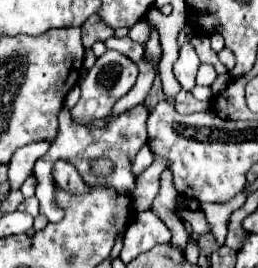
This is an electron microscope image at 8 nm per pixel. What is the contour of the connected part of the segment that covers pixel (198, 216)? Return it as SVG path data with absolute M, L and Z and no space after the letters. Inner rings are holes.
M181 208L181 210L177 210L177 216L181 216L187 222L191 222L193 234L207 234L207 232L211 232L211 228L209 228L209 224L205 220L205 212L203 210L195 210L193 212L189 208Z

